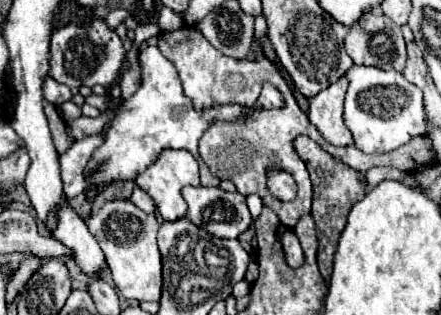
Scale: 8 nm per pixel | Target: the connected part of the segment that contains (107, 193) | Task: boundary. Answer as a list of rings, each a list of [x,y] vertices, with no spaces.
[[[111,183],[109,187],[105,187],[105,191],[101,191],[101,195],[97,195],[97,199],[93,201],[91,211],[97,213],[107,201],[115,201],[115,199],[129,199],[133,193],[133,185],[135,183]]]

